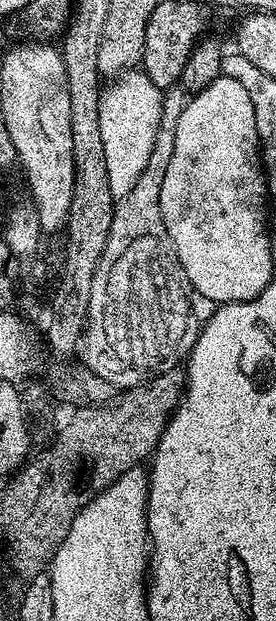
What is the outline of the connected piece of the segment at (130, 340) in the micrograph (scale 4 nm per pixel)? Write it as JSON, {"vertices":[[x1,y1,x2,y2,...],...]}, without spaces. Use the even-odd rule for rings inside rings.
{"vertices":[[176,84,162,95,161,101,163,107,159,113,153,152,150,153,141,176,137,176,137,184,133,184,133,188,129,188,129,192,116,201,113,228,109,228,109,244,105,244,101,264,97,264,97,272,93,276,93,292,89,292,85,364,94,374,101,376,101,380,109,380,109,384,117,388,142,386,143,383,161,376,166,370,176,369,178,362,175,361,178,360,179,353,183,350,183,341,191,330,193,294,181,268,177,248,173,248,173,240,169,240,169,232,161,216,161,184,165,184,165,172,169,169,169,160,173,160,177,120,181,120,181,112,185,112,189,98,182,85]]}

